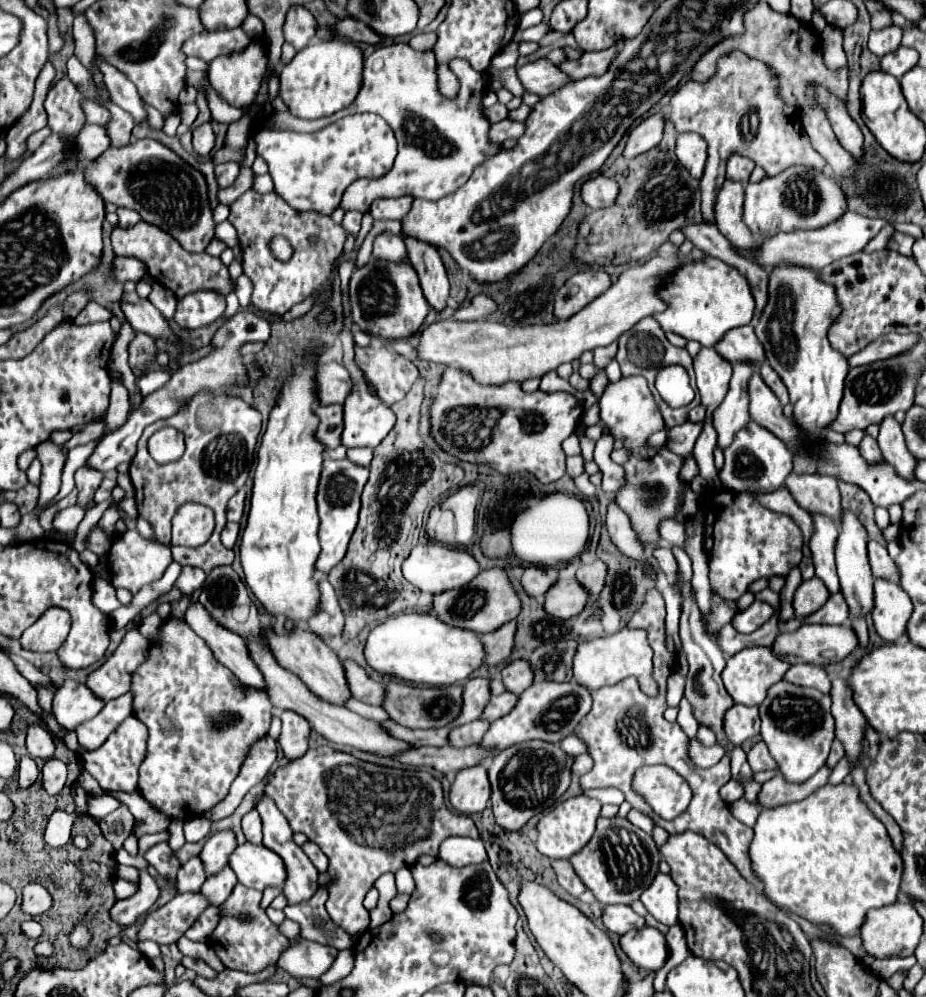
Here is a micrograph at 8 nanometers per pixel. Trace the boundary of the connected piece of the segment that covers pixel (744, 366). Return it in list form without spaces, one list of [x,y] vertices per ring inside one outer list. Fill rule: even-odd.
[[[736,361],[734,363],[734,375],[730,379],[730,391],[716,409],[714,427],[718,431],[718,445],[728,447],[732,443],[732,435],[738,431],[738,427],[744,427],[750,419],[748,411],[748,381],[756,373],[756,365],[750,361]]]

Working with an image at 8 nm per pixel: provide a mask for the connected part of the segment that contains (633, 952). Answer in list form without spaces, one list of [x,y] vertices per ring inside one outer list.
[[[648,925],[622,935],[620,947],[638,967],[648,971],[658,971],[668,959],[666,937]]]

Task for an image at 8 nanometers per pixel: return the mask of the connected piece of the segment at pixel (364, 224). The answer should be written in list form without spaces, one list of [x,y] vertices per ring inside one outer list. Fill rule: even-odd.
[[[369,212],[364,213],[361,221],[361,229],[354,243],[354,251],[358,252],[360,250],[365,237],[371,230],[372,226],[373,226],[373,217],[370,215]]]

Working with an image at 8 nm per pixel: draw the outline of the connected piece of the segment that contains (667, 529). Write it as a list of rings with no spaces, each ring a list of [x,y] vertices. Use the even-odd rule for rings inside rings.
[[[662,519],[660,521],[660,537],[662,537],[662,543],[666,545],[680,545],[684,547],[684,541],[686,541],[686,533],[684,533],[684,523],[668,519]]]

